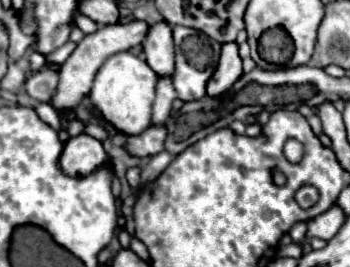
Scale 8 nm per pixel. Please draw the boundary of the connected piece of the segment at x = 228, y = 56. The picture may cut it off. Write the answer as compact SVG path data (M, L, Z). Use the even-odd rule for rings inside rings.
M228 42L222 46L220 64L218 64L212 80L208 82L208 94L210 96L224 94L240 76L242 76L242 58L238 54L238 44Z

